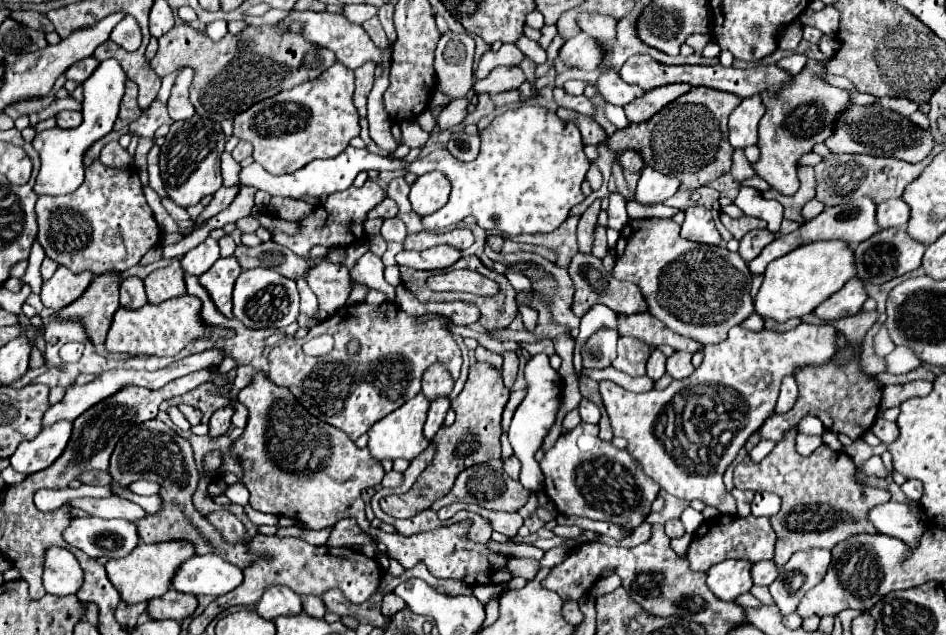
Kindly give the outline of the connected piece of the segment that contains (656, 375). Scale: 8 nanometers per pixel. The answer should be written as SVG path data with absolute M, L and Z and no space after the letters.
M653 351L651 357L647 359L647 377L657 381L665 375L665 355L661 351Z

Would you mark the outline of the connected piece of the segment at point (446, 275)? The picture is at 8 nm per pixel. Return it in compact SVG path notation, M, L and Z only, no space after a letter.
M469 269L435 273L427 279L427 287L433 291L467 291L481 297L495 297L499 293L499 283Z

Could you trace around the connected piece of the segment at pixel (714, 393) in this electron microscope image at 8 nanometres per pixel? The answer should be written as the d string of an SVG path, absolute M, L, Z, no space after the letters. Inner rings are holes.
M801 323L781 335L765 329L753 333L733 327L727 341L703 349L705 359L689 379L673 381L665 391L633 393L613 381L601 381L599 391L613 433L629 441L627 451L641 463L647 477L669 495L687 501L701 499L721 513L733 515L735 499L723 485L725 469L749 435L775 413L781 379L807 365L825 365L835 355L839 337L841 331L833 325ZM669 417L675 417L673 423Z

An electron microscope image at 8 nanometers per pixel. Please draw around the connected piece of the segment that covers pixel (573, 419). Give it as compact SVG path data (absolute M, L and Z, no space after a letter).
M575 408L565 416L562 422L562 435L570 432L574 429L577 425L581 423L581 417L579 415L578 409Z

